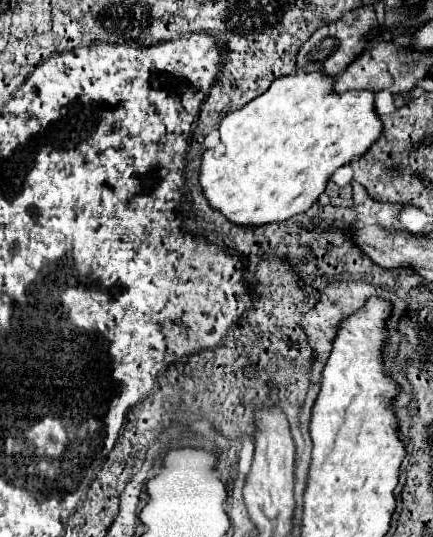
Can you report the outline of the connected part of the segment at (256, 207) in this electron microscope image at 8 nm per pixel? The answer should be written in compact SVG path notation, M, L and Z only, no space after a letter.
M297 72L297 74L291 74L291 76L281 76L281 78L277 78L277 80L271 84L271 88L269 88L265 94L257 96L255 100L251 100L251 102L245 104L243 108L229 112L229 114L221 120L221 124L219 124L221 140L219 140L219 144L217 144L215 148L207 148L207 150L203 152L201 170L199 170L199 184L201 184L203 196L205 196L207 204L209 204L213 210L221 212L229 222L233 222L233 224L237 224L237 226L241 226L241 228L257 228L257 226L265 226L265 224L271 224L271 222L281 222L281 220L293 218L293 216L297 216L297 214L309 210L309 208L317 202L319 194L325 190L325 186L327 186L331 174L333 174L337 168L341 168L341 166L345 166L345 164L351 164L355 158L363 156L363 154L369 150L369 146L371 146L371 144L379 138L379 134L381 134L381 120L379 120L379 116L377 116L377 112L375 112L375 106L373 106L373 92L365 92L365 90L363 90L363 92L357 92L357 90L353 90L353 92L337 94L337 92L333 92L333 82L335 82L335 78L331 78L331 76L323 74L323 72L311 72L311 74Z

